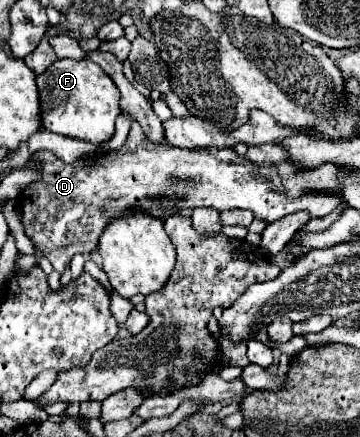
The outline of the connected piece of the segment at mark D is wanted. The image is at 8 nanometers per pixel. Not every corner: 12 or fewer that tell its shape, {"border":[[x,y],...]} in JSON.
{"border":[[125,145],[71,165],[35,153],[17,199],[59,273],[141,209],[325,217],[339,195],[289,199],[275,167],[233,149]]}

